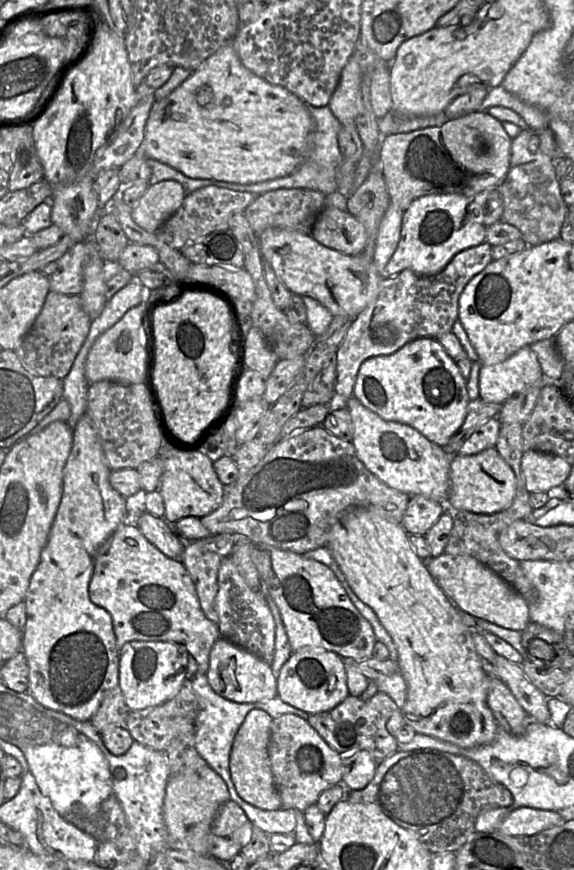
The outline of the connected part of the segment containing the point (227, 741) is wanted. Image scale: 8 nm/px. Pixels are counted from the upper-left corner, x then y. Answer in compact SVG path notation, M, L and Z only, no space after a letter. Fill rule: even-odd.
M196 673L191 678L191 682L198 701L198 714L195 721L195 748L208 766L224 780L230 795L238 794L233 787L234 784L230 775L229 761L231 749L237 730L244 721L247 713L253 709L261 709L266 711L272 719L283 714L295 714L308 720L310 715L285 703L278 695L272 699L255 703L236 703L225 699L213 691L208 683L206 674Z

